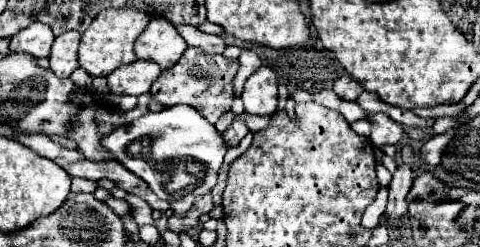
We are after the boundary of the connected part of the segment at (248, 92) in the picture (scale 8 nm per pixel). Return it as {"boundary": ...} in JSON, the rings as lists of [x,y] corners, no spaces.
{"boundary":[[[260,67],[244,85],[242,101],[246,113],[252,115],[274,115],[278,105],[278,83],[276,73],[270,67]]]}

